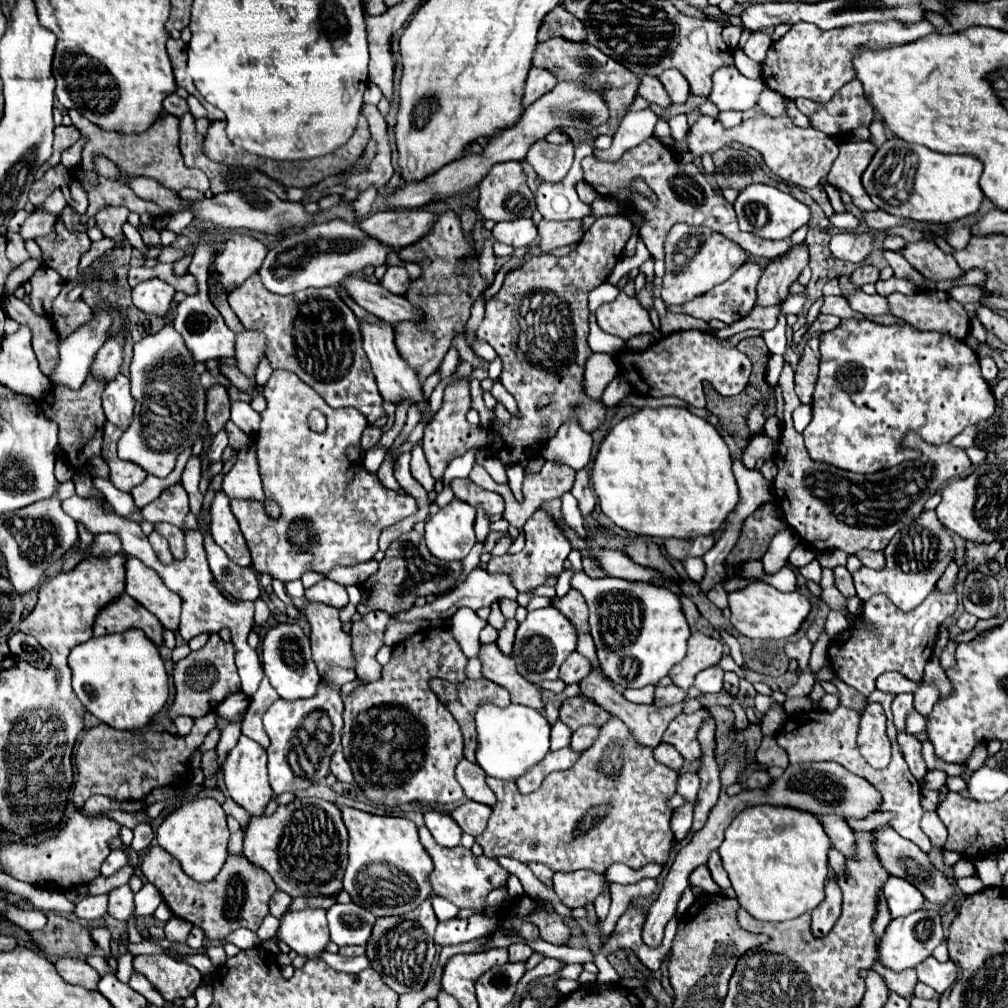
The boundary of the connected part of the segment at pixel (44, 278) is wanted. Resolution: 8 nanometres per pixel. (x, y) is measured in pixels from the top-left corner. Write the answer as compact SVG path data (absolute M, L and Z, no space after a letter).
M39 267L33 277L29 279L33 285L31 293L31 307L35 313L47 317L49 315L49 305L57 297L57 293L63 287L63 281L57 277L57 273L49 267Z

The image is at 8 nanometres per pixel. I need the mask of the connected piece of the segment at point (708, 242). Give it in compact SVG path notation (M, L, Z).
M687 223L673 225L665 237L665 277L661 291L663 303L667 307L683 305L711 291L713 285L727 281L733 271L737 271L745 263L745 259L747 253L737 243L709 227L691 227Z

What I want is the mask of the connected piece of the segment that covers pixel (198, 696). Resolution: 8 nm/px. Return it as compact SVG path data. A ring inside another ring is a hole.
M211 633L203 649L189 653L185 659L175 663L173 681L175 681L175 701L169 707L169 717L171 719L179 715L187 715L193 719L203 717L205 713L213 709L213 697L215 697L215 707L217 707L227 695L241 691L241 679L235 667L233 643L225 643L217 633Z

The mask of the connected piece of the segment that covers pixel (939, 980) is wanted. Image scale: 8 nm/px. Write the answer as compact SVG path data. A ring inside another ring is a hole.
M927 957L921 965L917 965L919 981L933 987L937 993L943 993L955 979L957 979L957 967L953 961L939 963L935 957Z

